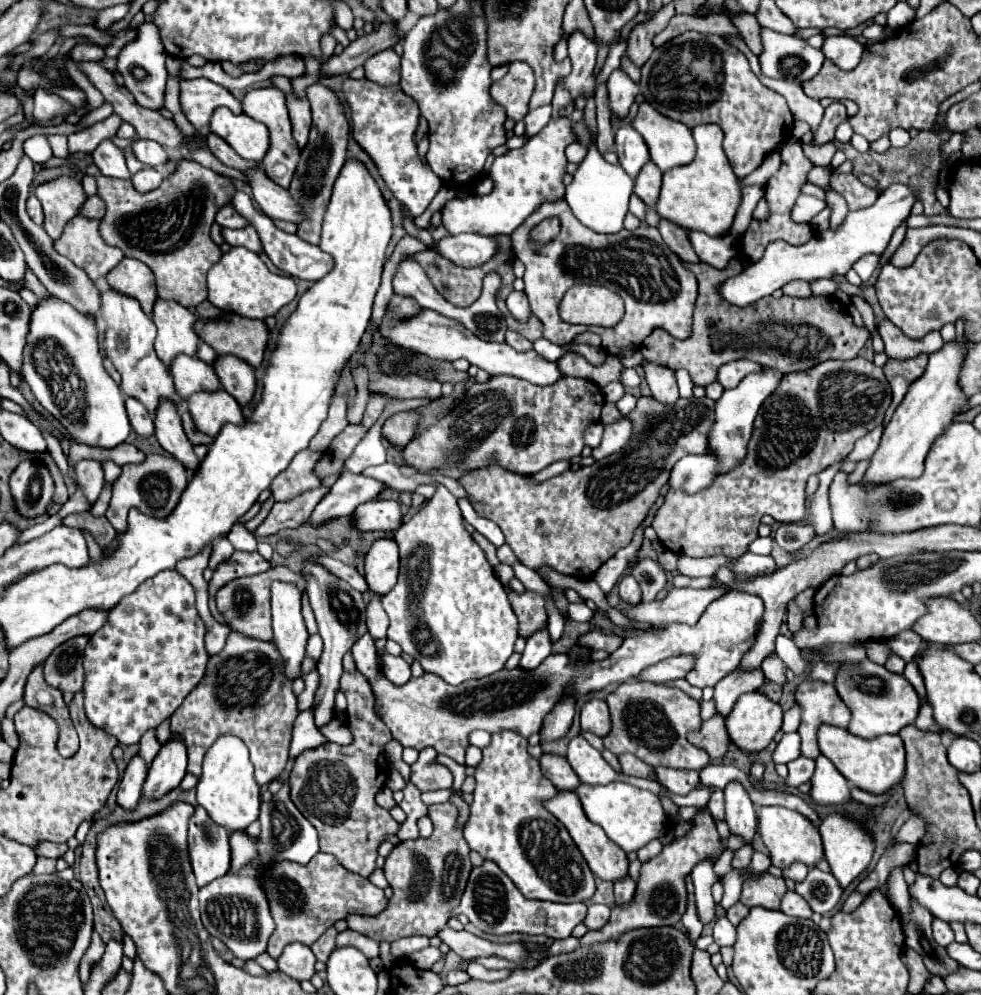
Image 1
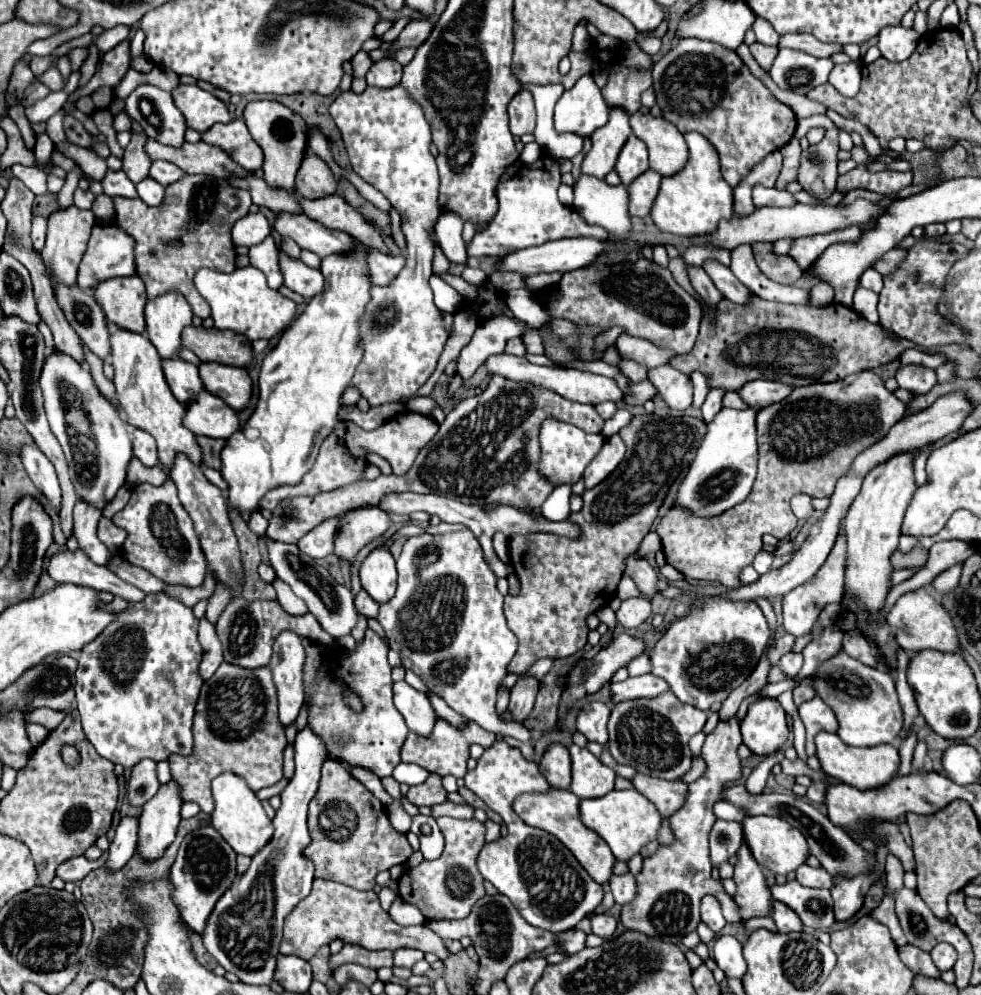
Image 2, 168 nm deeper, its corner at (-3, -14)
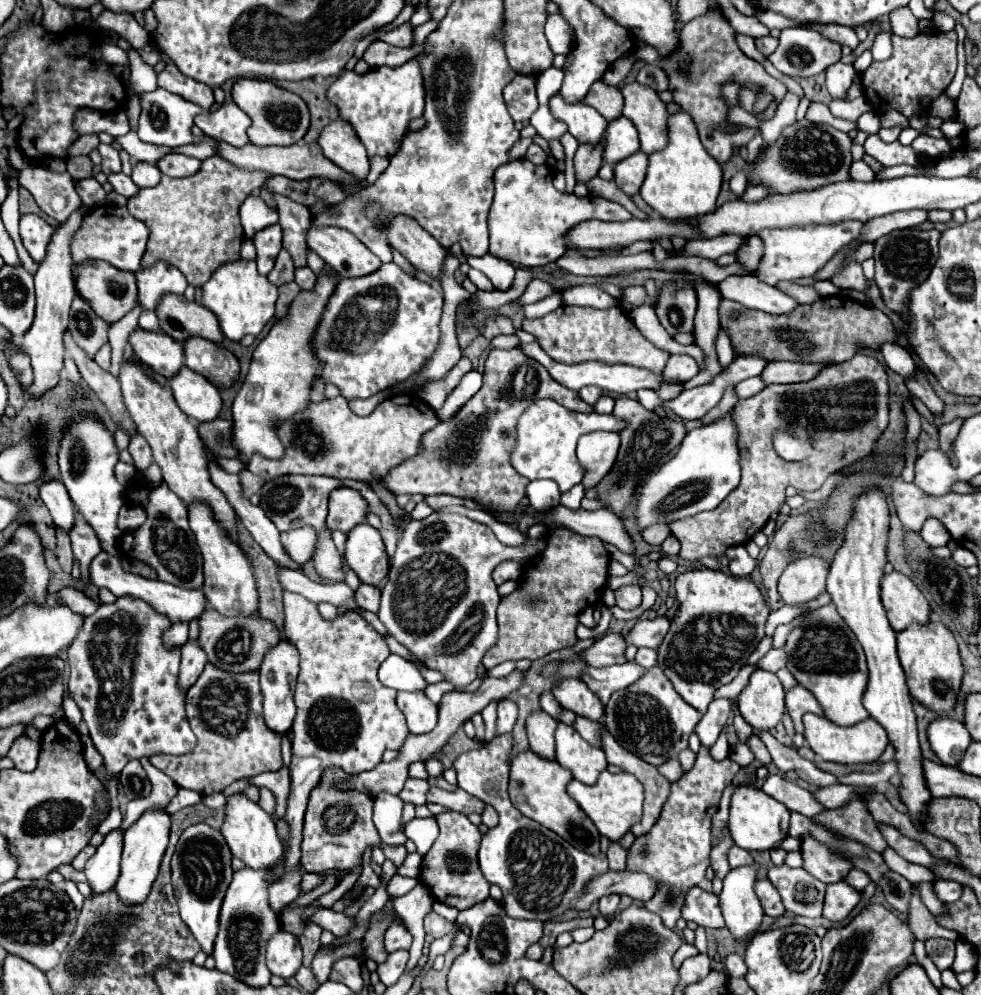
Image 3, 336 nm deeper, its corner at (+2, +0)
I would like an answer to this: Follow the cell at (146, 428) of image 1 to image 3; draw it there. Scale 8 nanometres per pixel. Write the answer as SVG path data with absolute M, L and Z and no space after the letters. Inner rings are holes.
M140 432L130 438L128 452L132 454L134 466L136 466L138 470L146 470L146 468L152 464L152 450L148 448L148 442L144 440L144 436L140 436Z

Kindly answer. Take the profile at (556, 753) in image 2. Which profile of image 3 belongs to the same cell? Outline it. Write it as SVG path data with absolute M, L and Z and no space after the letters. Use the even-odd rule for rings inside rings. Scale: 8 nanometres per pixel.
M546 712L532 714L526 720L530 750L538 754L540 758L554 760L556 758L556 738L554 738L556 728L558 728L558 722L552 716L548 716Z

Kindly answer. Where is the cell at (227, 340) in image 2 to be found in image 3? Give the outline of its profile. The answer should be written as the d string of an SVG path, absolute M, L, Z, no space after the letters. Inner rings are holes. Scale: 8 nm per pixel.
M166 294L160 300L156 314L164 332L178 342L188 340L188 336L200 336L218 344L224 340L216 316L208 308L188 302L184 296Z

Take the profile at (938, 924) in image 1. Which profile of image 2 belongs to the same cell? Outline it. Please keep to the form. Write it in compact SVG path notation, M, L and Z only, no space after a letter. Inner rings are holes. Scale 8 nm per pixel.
M937 944L931 952L931 958L933 958L933 964L941 970L941 972L947 972L947 970L953 970L955 966L955 960L957 960L957 952L951 944Z

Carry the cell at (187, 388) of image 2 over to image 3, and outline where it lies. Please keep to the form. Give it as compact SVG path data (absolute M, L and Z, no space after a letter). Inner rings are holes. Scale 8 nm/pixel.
M136 330L130 334L128 338L132 350L136 352L136 356L148 366L152 368L156 374L164 376L166 380L170 380L182 366L184 366L184 344L178 340L172 340L168 334L156 334L156 332L146 332L146 330Z

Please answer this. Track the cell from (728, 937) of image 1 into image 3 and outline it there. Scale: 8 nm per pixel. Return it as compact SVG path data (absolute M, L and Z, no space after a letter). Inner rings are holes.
M730 952L730 954L726 954L724 964L726 964L726 972L728 972L732 978L740 978L740 976L746 974L744 958L742 958L738 952Z

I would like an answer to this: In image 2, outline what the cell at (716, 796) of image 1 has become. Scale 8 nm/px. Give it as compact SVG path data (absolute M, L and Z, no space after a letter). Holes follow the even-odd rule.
M727 820L715 822L709 836L709 848L711 848L711 864L719 870L721 879L733 877L734 866L729 864L729 858L737 854L741 844L743 844L743 830L739 822Z

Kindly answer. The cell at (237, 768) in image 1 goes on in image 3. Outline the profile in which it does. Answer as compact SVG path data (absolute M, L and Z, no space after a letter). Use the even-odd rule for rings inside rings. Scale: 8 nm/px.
M236 792L226 798L224 806L224 824L222 824L222 834L232 850L234 856L238 856L246 866L250 868L270 868L276 864L282 856L282 844L276 834L274 818L268 816L256 802L252 802L246 794Z

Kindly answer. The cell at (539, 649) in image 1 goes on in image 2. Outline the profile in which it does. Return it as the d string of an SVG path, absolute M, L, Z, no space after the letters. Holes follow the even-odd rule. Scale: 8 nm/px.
M521 678L511 690L511 700L509 700L509 714L513 722L523 722L529 712L533 710L533 702L539 690L539 680L535 678Z

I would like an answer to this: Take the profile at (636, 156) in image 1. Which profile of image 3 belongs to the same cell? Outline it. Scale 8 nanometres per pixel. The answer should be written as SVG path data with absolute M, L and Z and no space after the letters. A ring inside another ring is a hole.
M620 116L612 120L606 128L606 146L604 146L604 160L614 166L620 160L636 154L640 150L640 142L636 136L634 124Z

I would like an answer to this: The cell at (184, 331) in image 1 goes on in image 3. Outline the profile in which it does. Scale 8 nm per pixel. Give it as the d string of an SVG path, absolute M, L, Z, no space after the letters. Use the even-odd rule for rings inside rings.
M158 262L152 268L138 270L136 280L142 310L156 310L156 304L164 294L184 294L188 286L184 274L166 262Z

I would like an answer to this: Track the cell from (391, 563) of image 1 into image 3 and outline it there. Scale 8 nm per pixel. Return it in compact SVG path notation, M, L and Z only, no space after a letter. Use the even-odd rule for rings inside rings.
M360 524L348 532L344 558L364 584L384 588L390 562L380 532L370 524Z

